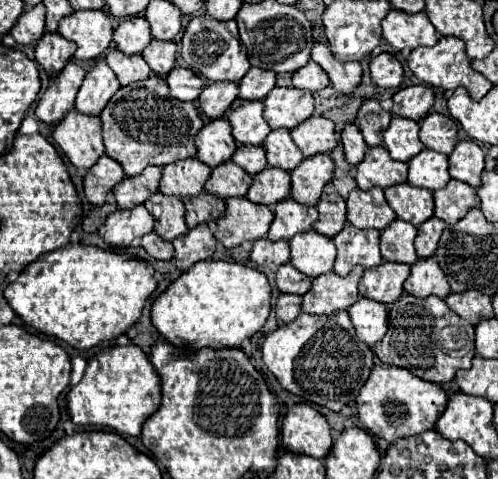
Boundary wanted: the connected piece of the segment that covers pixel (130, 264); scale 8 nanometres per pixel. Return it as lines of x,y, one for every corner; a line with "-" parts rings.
69,243
63,249
55,249
47,255
41,255
37,261
29,263
19,277
5,287
5,299
11,309
33,329
63,339
75,349
89,349
101,341
111,341
117,335
125,333
129,325
133,325
143,311
145,301
155,291
155,269
149,261
133,259
123,253
107,253
95,245

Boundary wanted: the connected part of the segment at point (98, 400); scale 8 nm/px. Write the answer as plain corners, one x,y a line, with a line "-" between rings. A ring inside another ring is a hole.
133,343
111,345
97,353
83,373
83,379
67,393
67,409
75,425
109,427
121,435
139,435
141,425
161,403
161,379
147,355

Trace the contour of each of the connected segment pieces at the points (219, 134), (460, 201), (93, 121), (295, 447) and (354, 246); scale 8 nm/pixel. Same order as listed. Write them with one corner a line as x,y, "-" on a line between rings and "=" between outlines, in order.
225,117
211,119
207,125
203,125
199,129
199,135
195,135
195,145
197,159
209,167
217,167
229,161
237,149
237,143
231,135
231,125
=
451,179
447,187
433,191
433,199
435,199
435,217
443,219
449,225
457,223
459,219
463,219
463,215
467,215
471,207
479,205
475,189
455,179
=
69,111
53,129
53,139
77,169
89,169
103,155
101,119
=
307,403
289,407
281,423
283,445
293,453
305,453
323,459
331,449
331,429
325,417
=
343,227
339,235
335,235
333,243
337,247
337,259
335,259
335,273
337,275
347,275
353,265
363,265
367,267
377,267
383,257
379,253
379,231
369,229
363,231
359,227

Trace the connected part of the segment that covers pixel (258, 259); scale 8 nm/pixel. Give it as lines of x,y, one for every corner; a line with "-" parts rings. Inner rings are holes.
267,237
257,239
257,241
253,241
251,259
257,265
263,265
263,267
283,265
283,263
289,261
289,243
283,241
283,239
279,243
271,243

